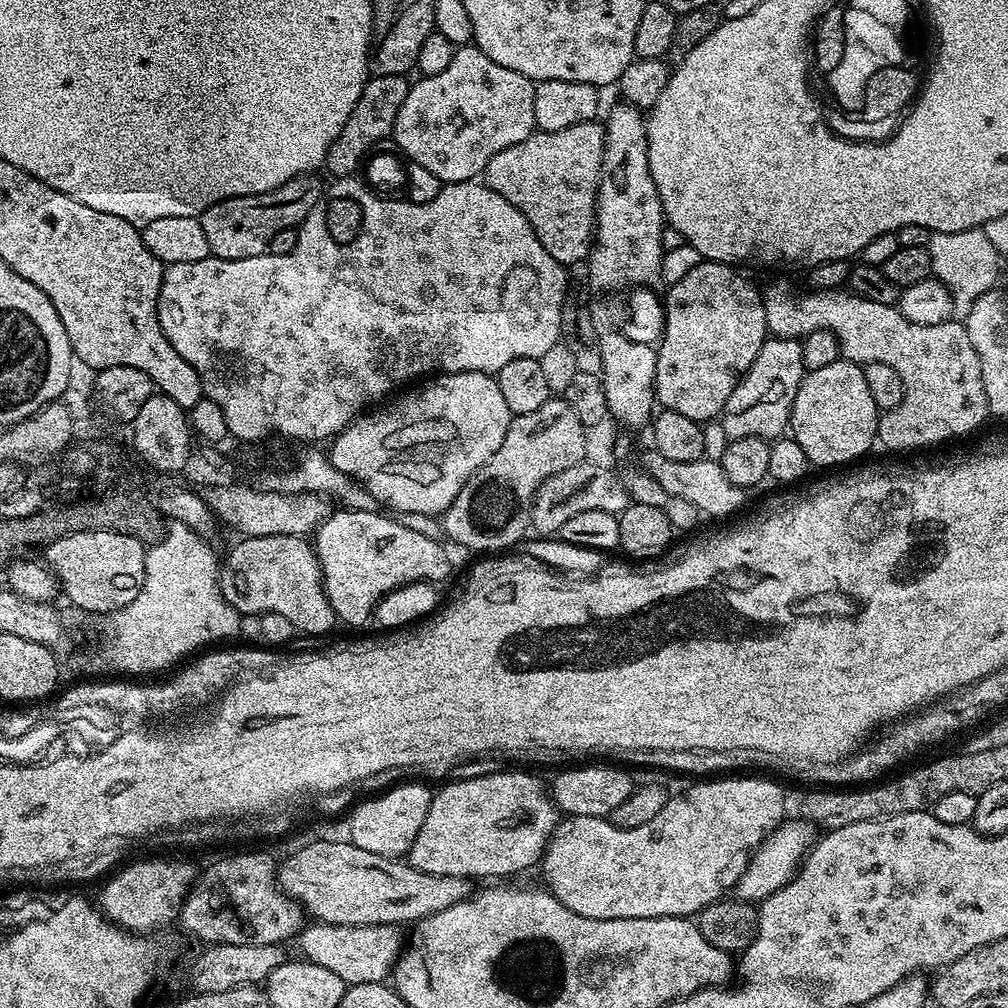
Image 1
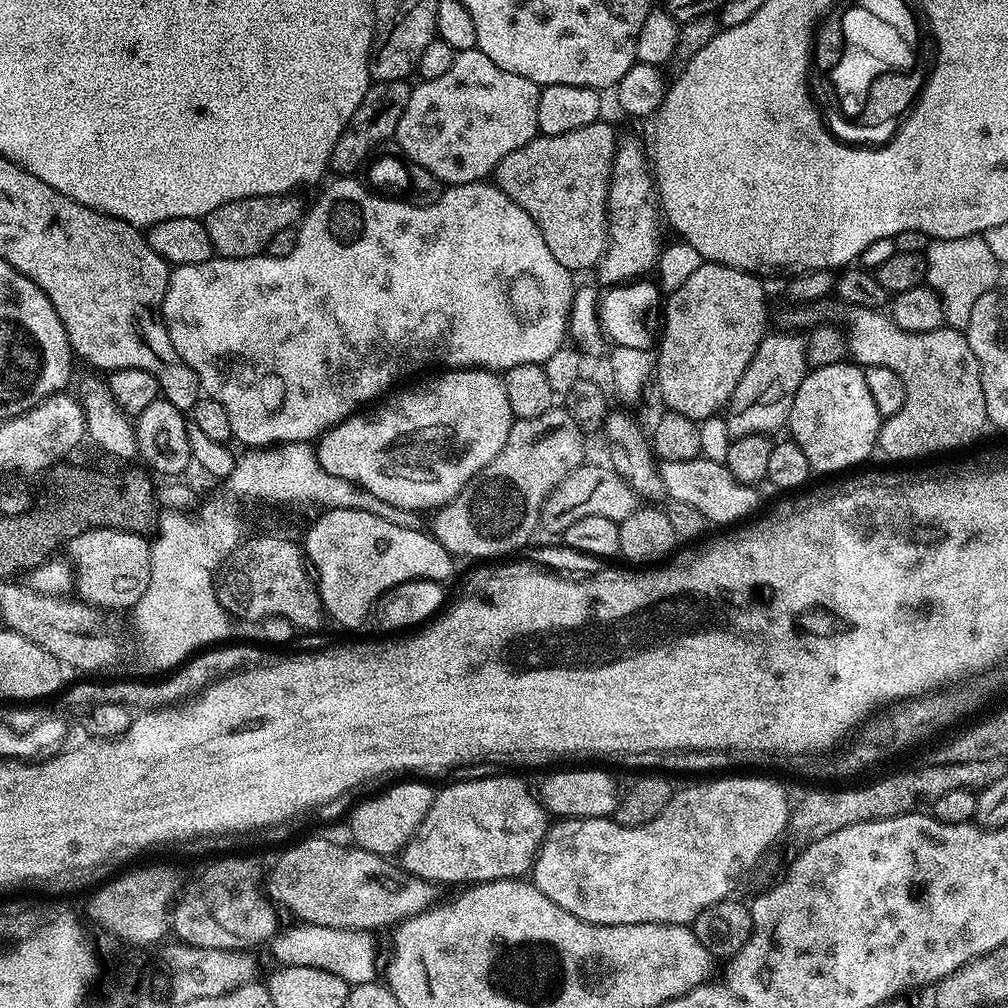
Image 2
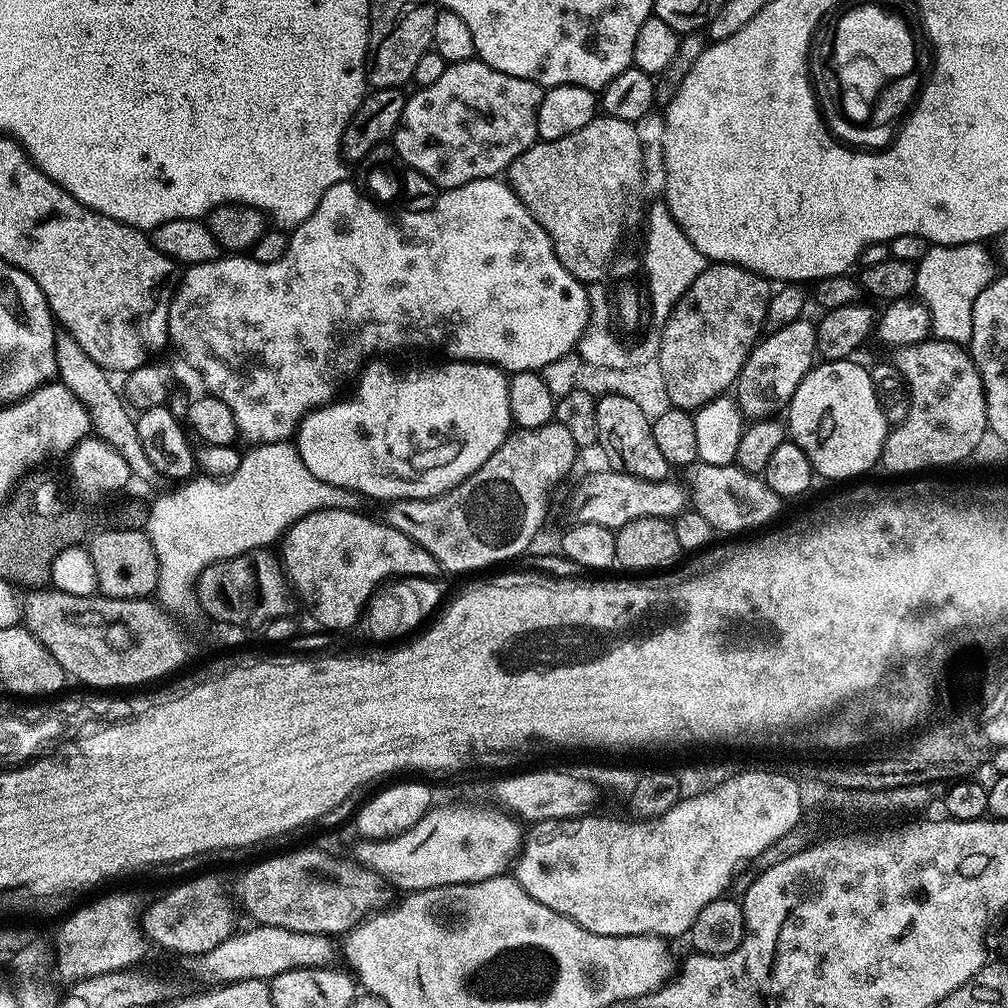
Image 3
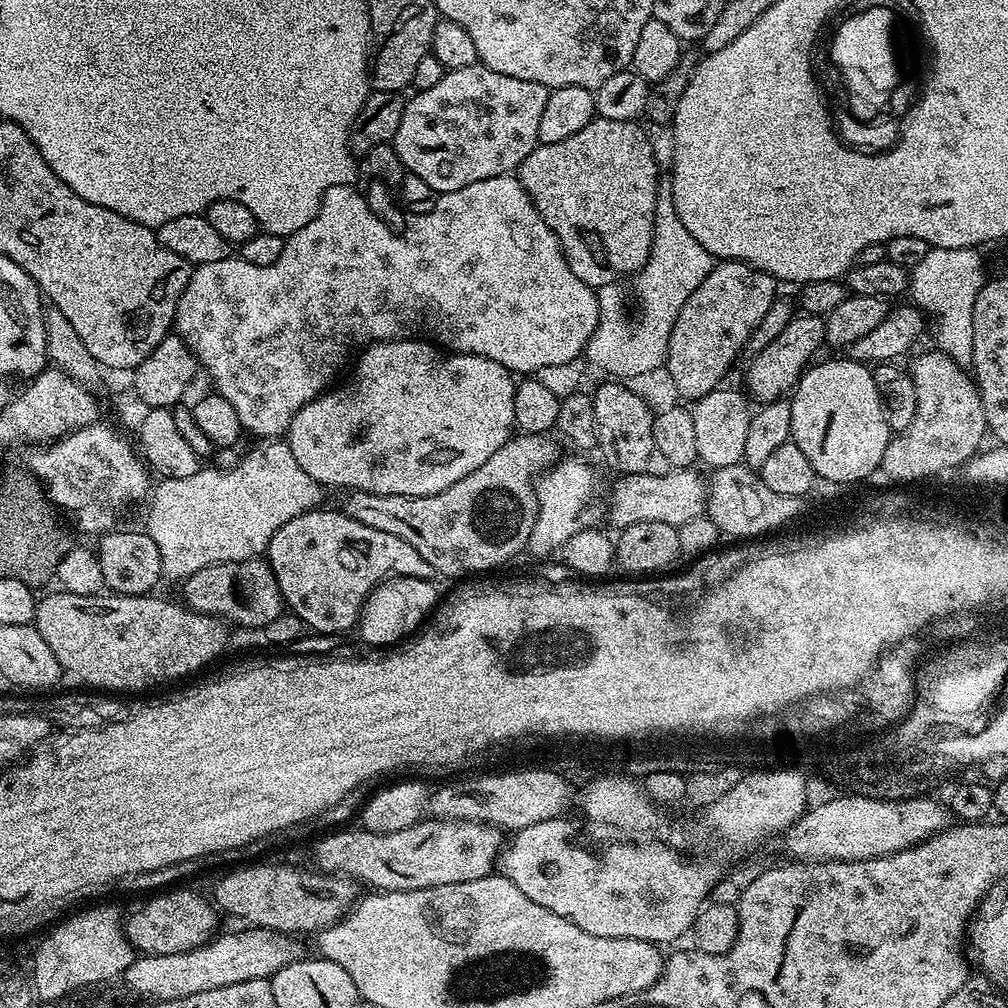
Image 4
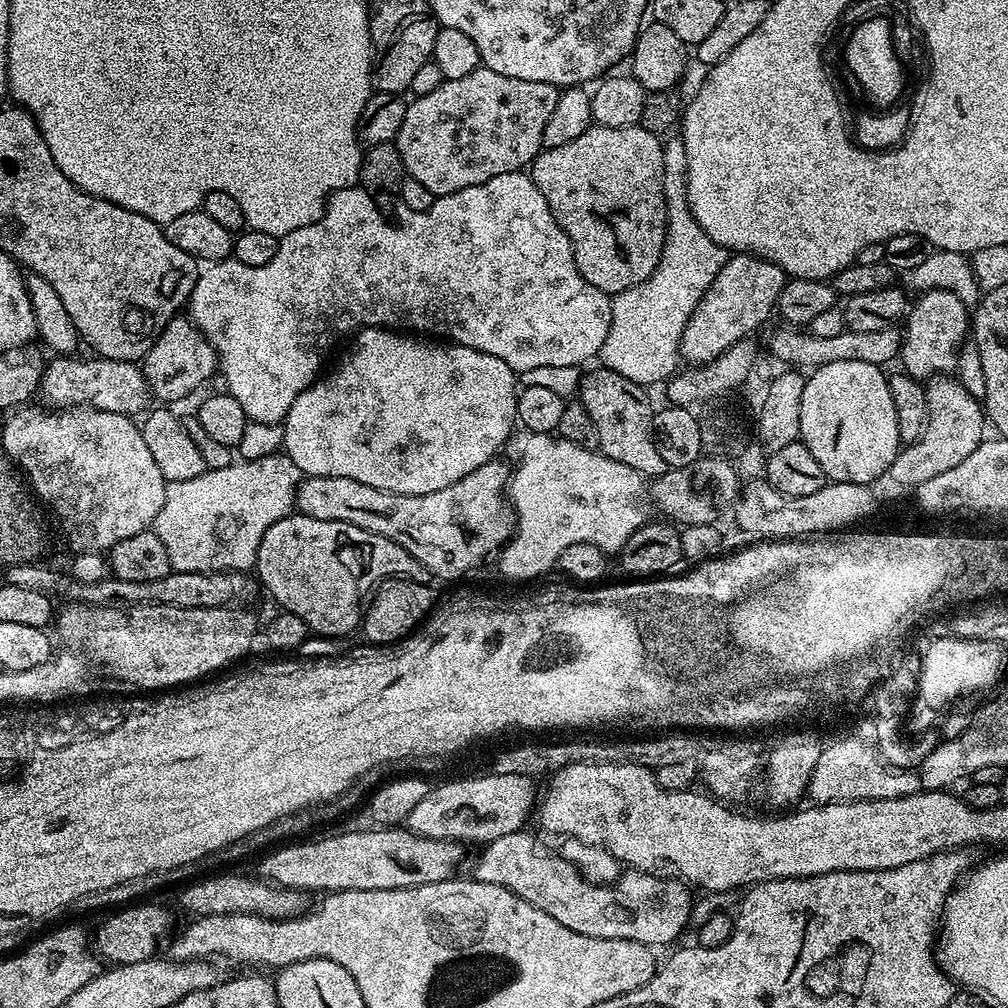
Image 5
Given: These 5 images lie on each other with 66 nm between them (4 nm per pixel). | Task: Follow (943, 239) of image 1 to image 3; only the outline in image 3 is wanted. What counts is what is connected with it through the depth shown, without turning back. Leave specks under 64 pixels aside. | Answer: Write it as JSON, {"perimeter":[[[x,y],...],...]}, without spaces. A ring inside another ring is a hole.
{"perimeter":[[[983,243],[978,244],[934,244],[929,247],[926,255],[921,258],[920,261],[916,264],[916,290],[915,295],[922,301],[925,306],[930,310],[930,322],[932,323],[932,336],[937,340],[950,340],[955,344],[959,344],[961,346],[967,345],[972,338],[972,307],[974,306],[974,302],[978,298],[978,294],[982,294],[982,290],[986,290],[986,286],[990,286],[990,282],[996,279],[998,275],[998,264],[994,259],[993,253],[991,251],[988,252]]]}

